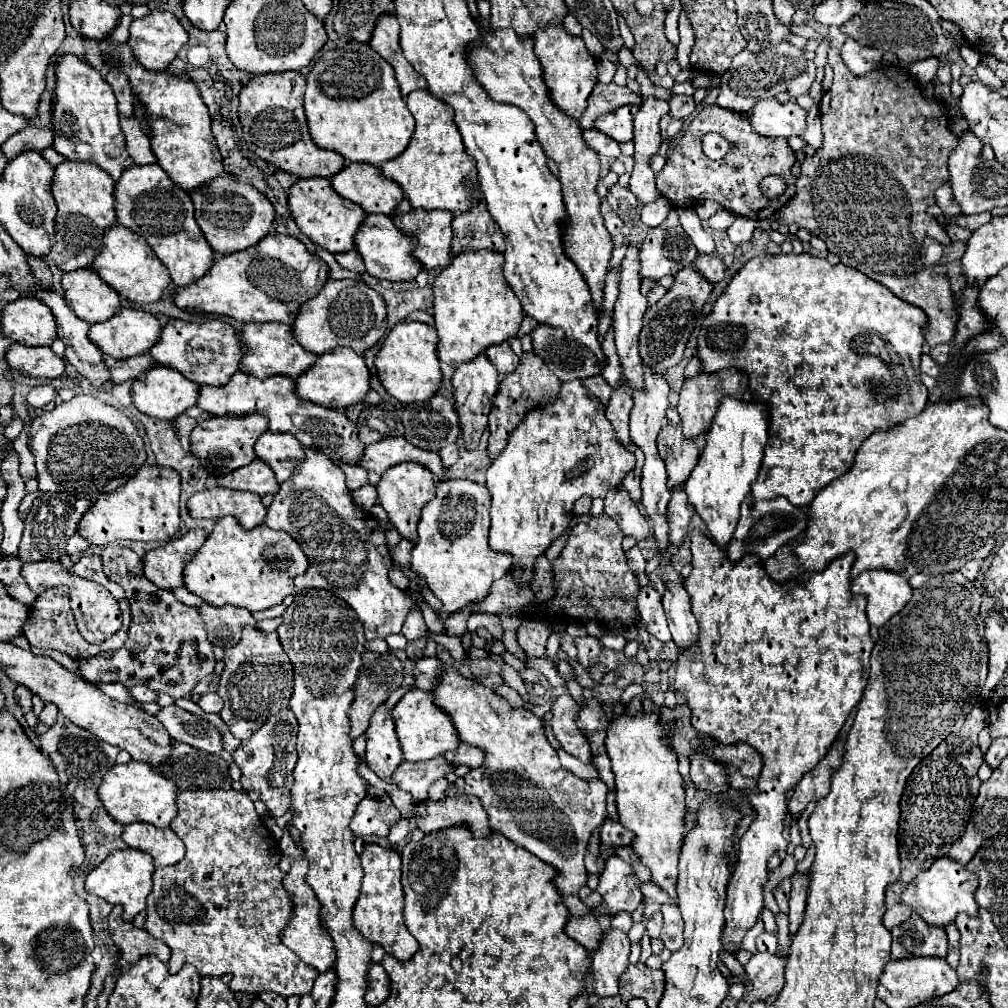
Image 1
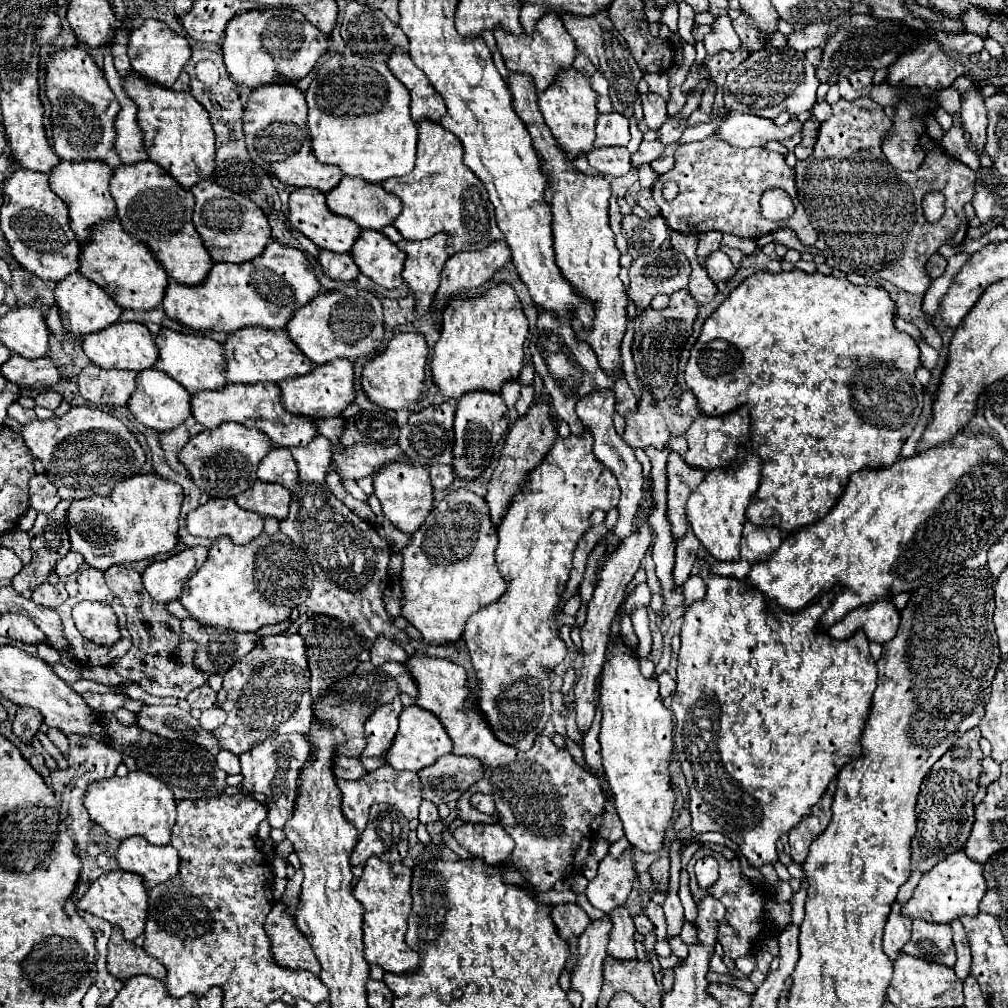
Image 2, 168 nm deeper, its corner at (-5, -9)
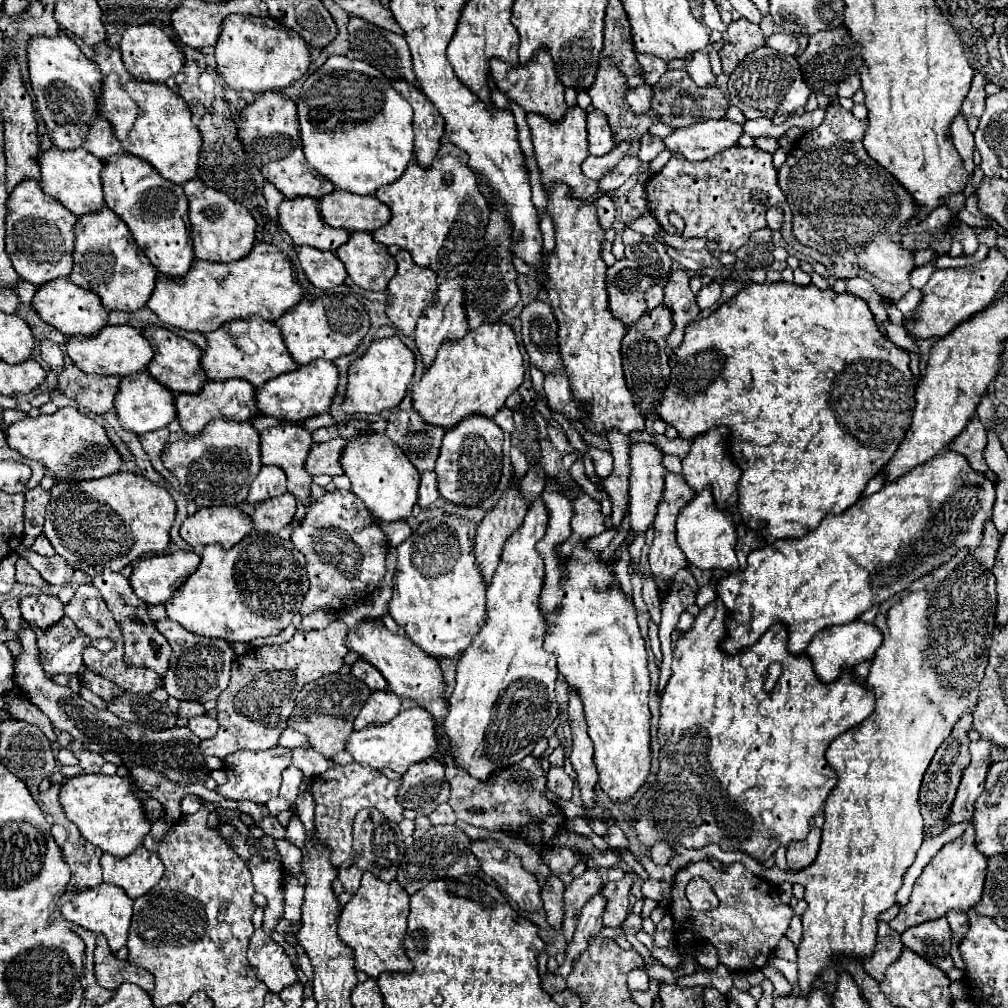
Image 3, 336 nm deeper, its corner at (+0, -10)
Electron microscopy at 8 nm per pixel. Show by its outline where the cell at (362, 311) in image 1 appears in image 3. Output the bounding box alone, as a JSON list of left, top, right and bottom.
[276,294,370,364]

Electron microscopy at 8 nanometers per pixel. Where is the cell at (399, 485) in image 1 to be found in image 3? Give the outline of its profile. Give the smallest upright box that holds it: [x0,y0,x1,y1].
[340,434,420,522]

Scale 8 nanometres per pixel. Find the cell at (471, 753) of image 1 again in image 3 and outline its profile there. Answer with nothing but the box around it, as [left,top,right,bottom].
[396,758,450,816]

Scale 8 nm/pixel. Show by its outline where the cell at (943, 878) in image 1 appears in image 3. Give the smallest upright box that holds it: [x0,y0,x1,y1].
[890,824,988,934]

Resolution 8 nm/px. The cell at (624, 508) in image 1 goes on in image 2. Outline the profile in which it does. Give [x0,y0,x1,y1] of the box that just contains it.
[577,389,643,539]

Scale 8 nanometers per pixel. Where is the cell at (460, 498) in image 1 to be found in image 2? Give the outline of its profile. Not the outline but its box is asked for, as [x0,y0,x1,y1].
[403,489,507,645]

